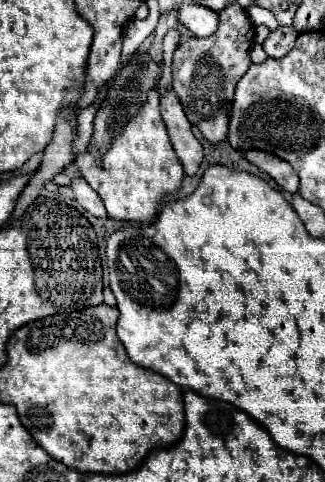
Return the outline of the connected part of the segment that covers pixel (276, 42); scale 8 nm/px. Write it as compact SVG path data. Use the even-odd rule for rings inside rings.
M280 26L266 38L262 46L270 58L284 58L292 50L292 44L296 42L296 38L298 38L298 32L294 28Z

